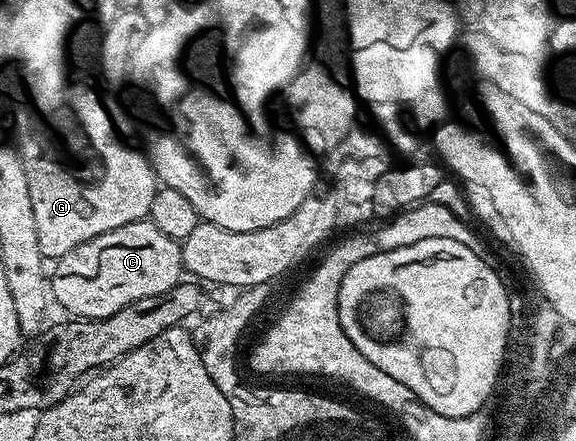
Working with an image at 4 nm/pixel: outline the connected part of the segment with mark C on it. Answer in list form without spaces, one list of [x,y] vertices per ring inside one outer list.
[[[148,221],[140,223],[128,223],[122,227],[111,229],[102,235],[96,235],[91,241],[80,243],[75,249],[71,249],[66,255],[62,255],[56,260],[53,273],[51,271],[51,295],[53,291],[53,299],[61,307],[66,307],[70,311],[70,316],[79,319],[106,319],[115,313],[119,313],[125,307],[132,307],[135,301],[146,299],[147,297],[155,297],[156,295],[165,295],[171,288],[177,286],[183,279],[183,268],[181,266],[181,248],[178,240],[167,237],[159,229],[155,229],[155,225]]]

